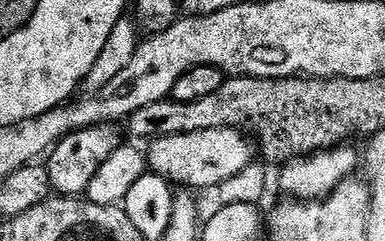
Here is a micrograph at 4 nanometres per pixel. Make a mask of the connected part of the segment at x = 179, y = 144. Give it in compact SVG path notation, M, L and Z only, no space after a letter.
M239 129L191 131L190 134L158 137L156 140L148 142L147 161L151 166L152 172L156 173L159 177L168 179L170 182L176 183L178 181L181 184L178 186L188 187L193 191L198 191L197 189L216 190L224 181L231 179L231 175L239 175L239 171L243 171L243 167L254 164L255 145L252 140L251 142L248 140L250 138Z

